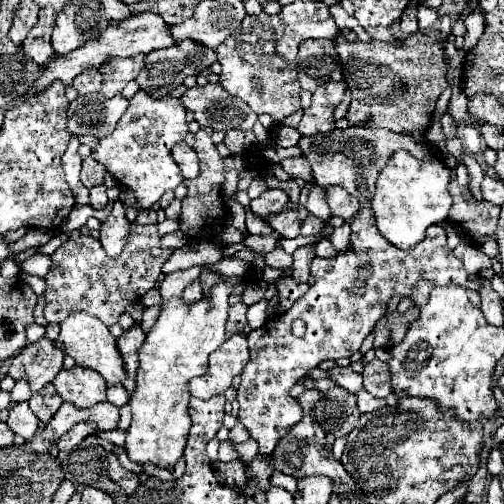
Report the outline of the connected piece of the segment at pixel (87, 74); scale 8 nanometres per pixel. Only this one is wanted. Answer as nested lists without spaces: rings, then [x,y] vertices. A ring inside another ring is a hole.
[[[84,71],[82,75],[78,75],[72,83],[72,87],[80,93],[80,95],[88,95],[88,93],[98,93],[102,87],[102,75],[98,71]]]

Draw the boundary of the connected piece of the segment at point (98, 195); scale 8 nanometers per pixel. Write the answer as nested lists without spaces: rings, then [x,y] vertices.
[[[96,185],[90,189],[90,203],[92,209],[104,209],[108,205],[108,197],[106,197],[106,187],[104,185]]]

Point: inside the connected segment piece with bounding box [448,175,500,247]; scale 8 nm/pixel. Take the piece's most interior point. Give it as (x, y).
(479, 218)

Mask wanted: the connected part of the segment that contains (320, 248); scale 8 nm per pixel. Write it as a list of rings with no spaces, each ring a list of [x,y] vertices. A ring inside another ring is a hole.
[[[320,239],[320,241],[316,243],[316,255],[318,255],[318,257],[326,257],[326,259],[336,257],[336,249],[332,247],[330,239]]]

